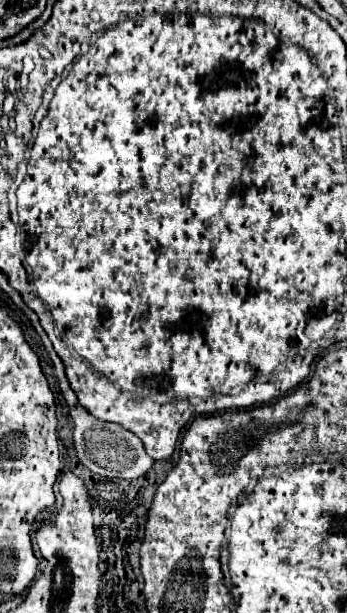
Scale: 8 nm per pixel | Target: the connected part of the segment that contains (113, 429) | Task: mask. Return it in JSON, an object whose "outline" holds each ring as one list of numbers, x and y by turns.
{"outline":[[55,351,49,357,55,365,55,377,59,379,59,387,61,387,61,393,65,397,65,403,69,405,69,415,71,415,71,421,73,421,73,443,75,443,79,463,83,467,87,467,95,477,101,477,101,479,127,479,127,481,131,481,131,479,143,477,151,469,153,459,145,453,141,439,137,435,133,435,131,431,123,429,121,425,99,421,91,413,87,415,83,411,83,407,79,405,77,395,73,393,73,389,69,389,61,359,57,357]]}

